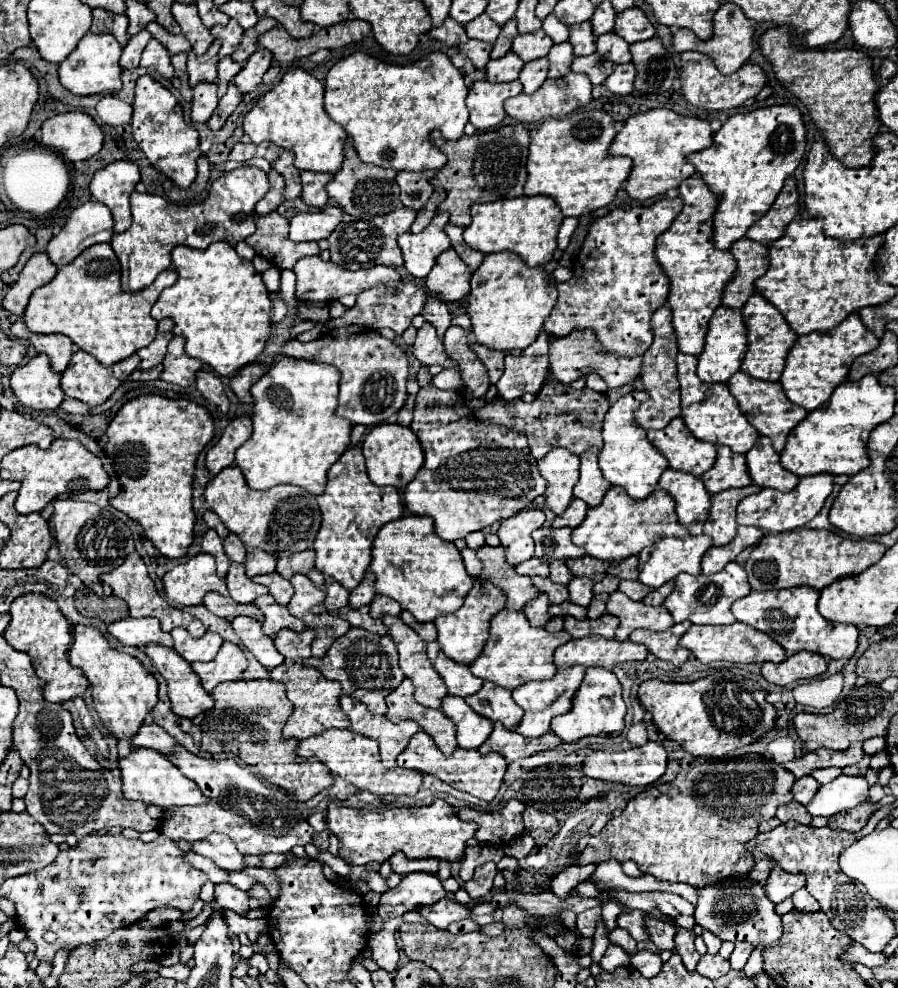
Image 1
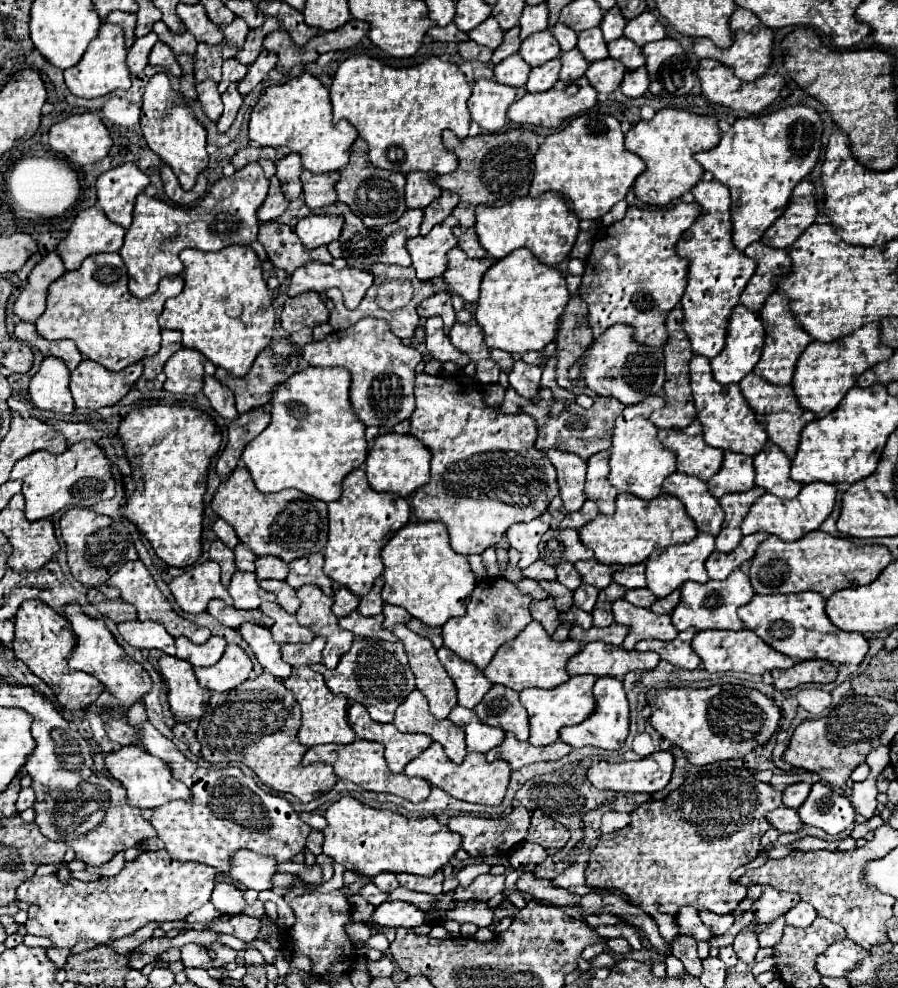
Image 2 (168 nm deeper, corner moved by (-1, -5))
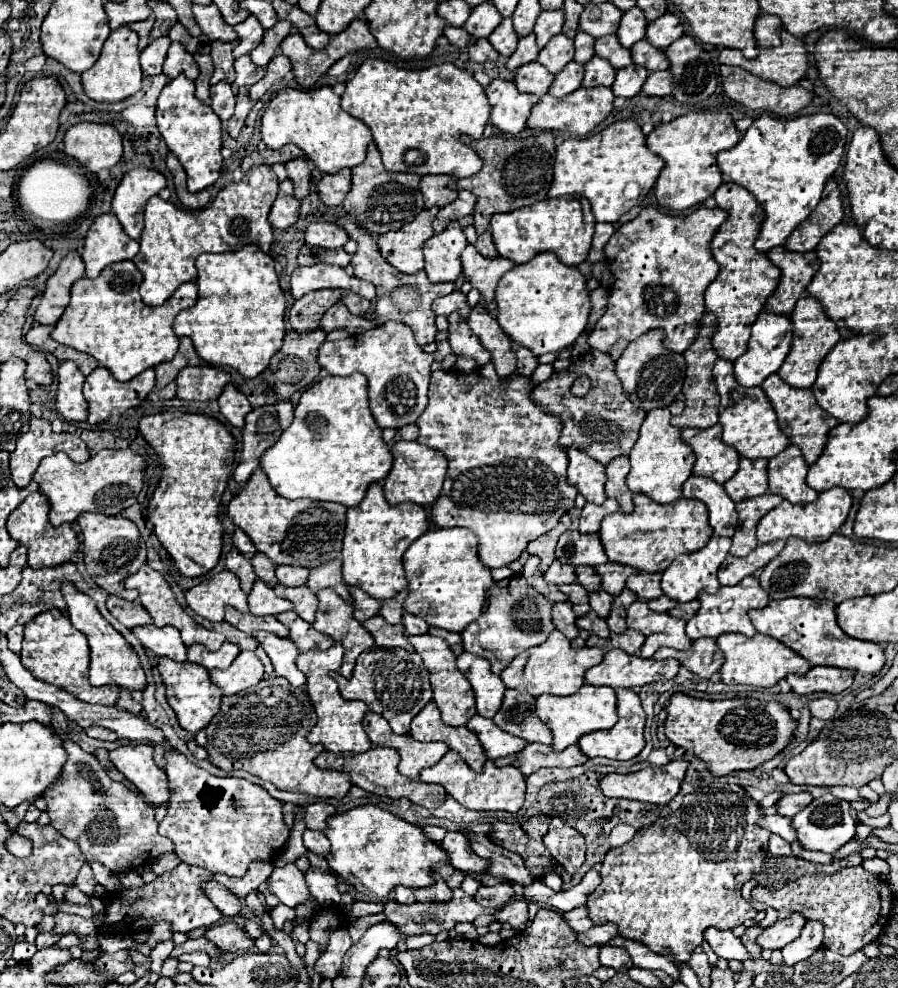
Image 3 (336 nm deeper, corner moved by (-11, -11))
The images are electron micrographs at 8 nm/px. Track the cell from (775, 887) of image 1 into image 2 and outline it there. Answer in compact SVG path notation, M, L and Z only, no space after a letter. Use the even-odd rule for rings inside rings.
M765 887L763 895L753 903L753 911L759 923L771 923L775 917L787 913L799 901L801 897L797 897L797 893L787 893L787 891L777 891L773 887Z

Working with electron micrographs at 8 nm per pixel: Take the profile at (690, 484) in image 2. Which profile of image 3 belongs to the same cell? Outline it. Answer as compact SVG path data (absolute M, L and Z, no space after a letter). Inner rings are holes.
M691 475L683 485L683 497L699 499L709 509L709 523L715 535L733 537L737 527L737 511L731 497L725 493L723 485L707 477Z

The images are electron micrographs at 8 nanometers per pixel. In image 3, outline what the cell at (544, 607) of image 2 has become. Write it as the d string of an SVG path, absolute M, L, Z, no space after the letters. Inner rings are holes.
M563 601L563 603L555 603L553 605L553 621L555 627L567 637L567 639L575 639L579 635L579 629L575 625L577 615L573 613L573 603L571 601Z

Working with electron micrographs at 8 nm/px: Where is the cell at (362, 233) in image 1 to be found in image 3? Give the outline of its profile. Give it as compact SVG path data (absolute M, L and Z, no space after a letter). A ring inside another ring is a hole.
M439 207L423 209L413 223L399 231L389 231L377 237L383 257L401 273L417 273L423 269L423 243L433 237L433 219Z

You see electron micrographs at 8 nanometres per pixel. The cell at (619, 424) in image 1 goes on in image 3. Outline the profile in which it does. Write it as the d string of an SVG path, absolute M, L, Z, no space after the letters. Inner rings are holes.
M673 401L669 407L659 407L647 413L639 439L631 449L631 473L627 475L627 487L633 493L643 493L657 503L673 503L681 497L683 483L691 477L691 469L695 463L695 455L691 447L681 441L681 429L671 425L671 417L683 411L683 401Z

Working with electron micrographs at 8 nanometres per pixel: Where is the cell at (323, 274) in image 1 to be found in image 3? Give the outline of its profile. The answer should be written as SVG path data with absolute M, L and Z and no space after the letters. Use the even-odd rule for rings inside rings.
M317 263L311 267L297 267L291 273L291 295L295 299L319 289L349 289L369 301L375 299L375 287L371 283L361 281L355 275L347 275L345 269L335 265Z

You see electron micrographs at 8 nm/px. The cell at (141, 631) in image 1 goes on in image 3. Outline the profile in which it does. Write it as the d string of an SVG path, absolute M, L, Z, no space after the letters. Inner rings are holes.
M141 625L131 631L143 643L143 647L155 653L157 657L169 657L173 661L187 661L187 647L183 645L181 635L175 627Z

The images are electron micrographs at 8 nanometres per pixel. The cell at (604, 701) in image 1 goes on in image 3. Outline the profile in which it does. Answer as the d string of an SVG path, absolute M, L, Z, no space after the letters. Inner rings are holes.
M619 689L617 691L617 713L619 713L619 721L613 729L583 735L583 739L579 739L579 747L587 757L607 757L607 759L627 761L627 759L633 759L641 753L641 749L645 747L645 739L643 739L645 711L641 707L639 695L633 689Z

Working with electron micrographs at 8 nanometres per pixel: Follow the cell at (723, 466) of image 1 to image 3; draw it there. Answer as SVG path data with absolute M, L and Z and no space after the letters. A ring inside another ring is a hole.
M741 459L741 463L739 463L739 471L725 483L725 491L727 491L727 495L735 501L735 503L739 503L739 501L743 501L743 499L747 499L747 497L757 497L757 495L763 495L763 493L767 493L767 459Z

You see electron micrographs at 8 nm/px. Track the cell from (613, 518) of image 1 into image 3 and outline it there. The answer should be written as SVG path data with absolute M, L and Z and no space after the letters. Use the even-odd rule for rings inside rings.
M637 493L633 497L633 503L633 513L623 515L621 511L617 511L601 523L599 535L609 561L631 565L645 573L663 573L679 555L693 553L705 547L713 535L707 509L697 499L681 497L675 503L661 505L653 499L647 499L647 495Z

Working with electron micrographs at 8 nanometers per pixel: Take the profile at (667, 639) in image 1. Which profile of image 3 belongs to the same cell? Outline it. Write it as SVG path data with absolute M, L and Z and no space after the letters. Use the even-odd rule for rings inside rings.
M709 637L693 641L691 649L687 649L687 651L661 647L661 649L657 649L657 653L653 657L655 659L677 659L683 667L687 667L689 671L697 673L703 679L711 679L711 675L717 673L723 665L723 653L717 647L717 641L709 639Z

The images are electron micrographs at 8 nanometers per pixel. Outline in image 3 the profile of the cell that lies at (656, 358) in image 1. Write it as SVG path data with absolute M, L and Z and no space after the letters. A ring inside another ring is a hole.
M711 313L711 321L709 325L701 325L699 337L695 339L695 343L683 353L685 361L687 361L687 377L683 383L683 395L685 395L685 411L677 417L671 419L671 423L679 429L685 427L699 427L699 429L707 429L711 425L717 423L717 409L719 409L719 395L717 395L717 387L711 375L711 367L717 361L717 353L711 345L711 335L715 333L717 327L717 317Z

